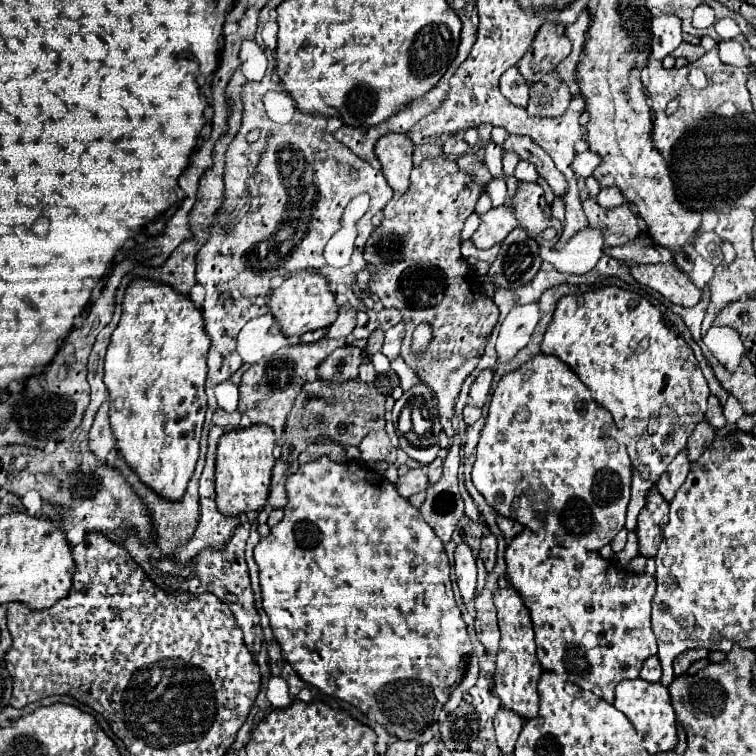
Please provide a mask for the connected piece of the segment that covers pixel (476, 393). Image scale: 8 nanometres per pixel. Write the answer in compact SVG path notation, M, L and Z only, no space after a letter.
M493 368L483 370L477 380L471 384L471 392L469 392L469 402L483 408L487 402L487 394L491 390L491 382L493 382Z

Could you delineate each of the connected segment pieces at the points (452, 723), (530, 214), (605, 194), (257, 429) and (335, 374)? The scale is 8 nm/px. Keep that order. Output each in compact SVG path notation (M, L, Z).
M461 702L451 714L447 714L447 720L439 728L441 740L449 750L467 750L477 738L477 730L479 716L469 702Z
M521 182L515 198L511 200L511 206L519 226L525 228L529 236L535 238L541 246L547 246L549 242L543 238L543 232L547 228L557 228L557 220L551 216L551 208L543 198L541 186L535 182Z
M611 186L611 188L603 188L599 194L597 194L597 202L601 206L607 206L607 208L613 208L613 206L621 206L625 202L621 190L617 186Z
M255 424L249 428L235 428L221 436L217 446L217 472L215 472L215 490L217 490L217 508L221 514L239 516L245 512L263 510L269 498L271 474L275 466L273 458L275 434L269 426Z
M343 346L337 348L323 364L317 368L319 378L331 380L331 382L343 382L359 376L359 366L365 360L365 352L355 346Z

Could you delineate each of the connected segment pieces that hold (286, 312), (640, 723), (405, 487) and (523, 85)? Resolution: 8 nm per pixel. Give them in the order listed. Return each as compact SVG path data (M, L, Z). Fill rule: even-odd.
M301 270L285 278L285 282L277 290L273 290L273 296L269 298L269 310L289 338L303 336L305 332L311 330L329 328L339 314L335 294L329 290L327 278L323 278L319 272L313 270Z
M625 680L615 690L615 708L621 710L635 730L643 736L643 746L649 754L669 752L677 748L677 726L675 726L675 712L671 706L669 690L661 684L645 684L643 680Z
M417 468L417 470L409 470L405 476L401 476L397 482L395 482L395 488L399 492L399 496L403 498L409 498L421 490L425 490L429 486L429 480L427 480L427 470L425 468Z
M513 66L501 76L501 92L519 108L527 106L529 100L529 84L523 80L519 70Z

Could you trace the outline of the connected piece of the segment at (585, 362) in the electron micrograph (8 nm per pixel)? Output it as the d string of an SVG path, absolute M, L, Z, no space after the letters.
M607 286L559 300L553 320L545 332L541 352L561 358L579 376L579 380L591 390L591 398L601 408L611 412L615 426L619 428L619 435L625 438L633 464L631 500L627 506L625 528L633 532L637 526L637 516L645 506L647 492L667 472L671 460L685 448L687 438L703 420L707 408L709 386L697 364L697 358L693 356L693 350L687 346L683 336L677 336L677 332L651 302L635 292Z

